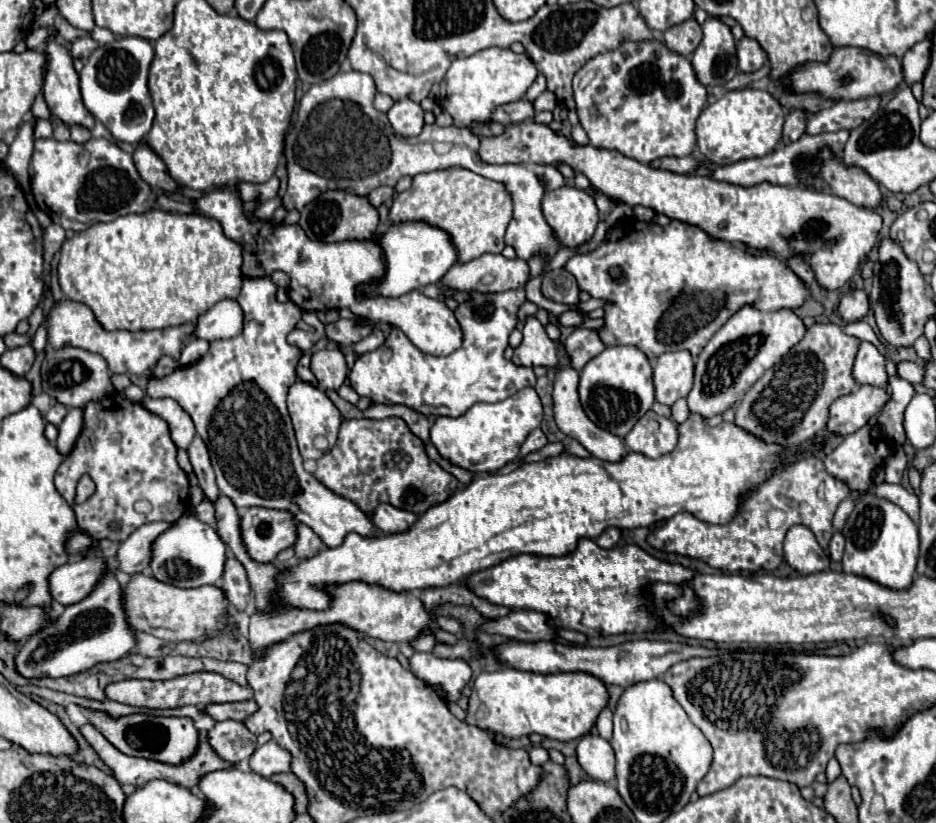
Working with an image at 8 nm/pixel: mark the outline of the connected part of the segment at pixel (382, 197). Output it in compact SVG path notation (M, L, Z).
M384 186L384 188L376 188L376 190L372 190L372 194L368 194L368 200L370 200L372 206L378 208L378 206L380 206L382 202L386 202L392 194L394 194L394 190L388 188L388 186Z

